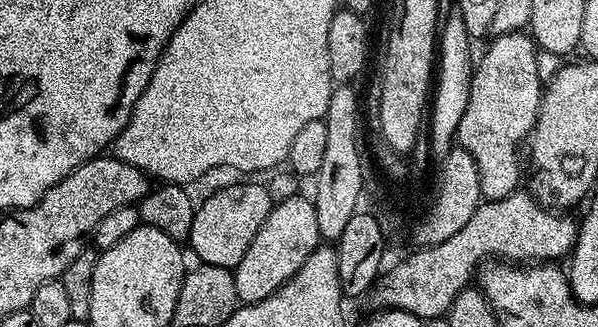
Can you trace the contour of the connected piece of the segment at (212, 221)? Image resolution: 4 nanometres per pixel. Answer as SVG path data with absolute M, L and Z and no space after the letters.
M262 183L231 184L228 188L219 188L204 204L196 207L189 245L202 263L234 270L241 258L245 258L249 242L257 238L257 230L261 230L265 218L269 218L272 207L271 196Z

